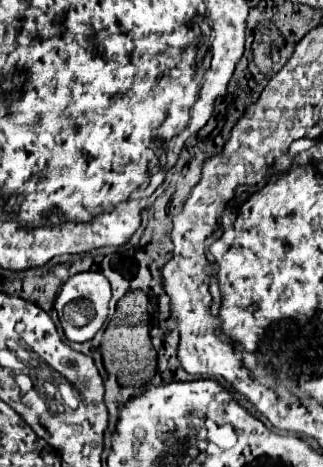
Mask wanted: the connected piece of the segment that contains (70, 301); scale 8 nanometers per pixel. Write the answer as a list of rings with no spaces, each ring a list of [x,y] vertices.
[[[81,272],[81,274],[71,276],[63,284],[63,288],[61,288],[61,292],[57,294],[57,300],[55,300],[55,310],[59,314],[59,322],[61,322],[61,328],[63,328],[65,336],[71,342],[91,340],[107,320],[109,298],[111,298],[111,288],[109,288],[109,280],[103,274]]]

